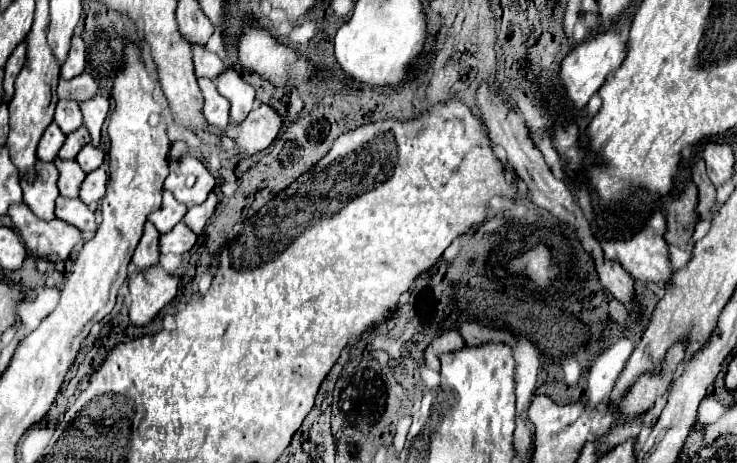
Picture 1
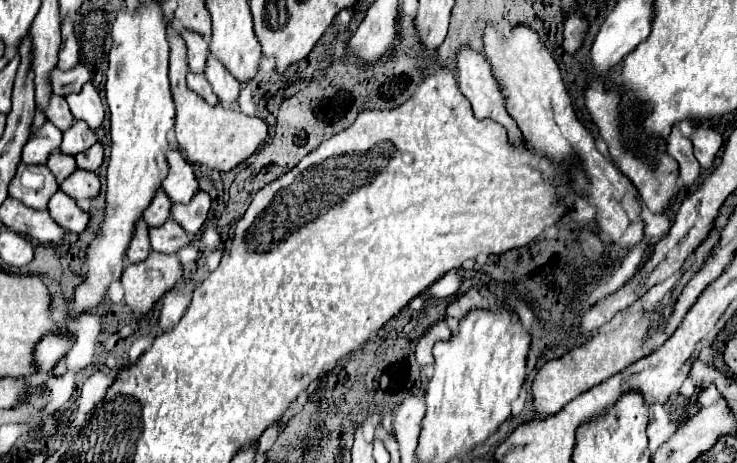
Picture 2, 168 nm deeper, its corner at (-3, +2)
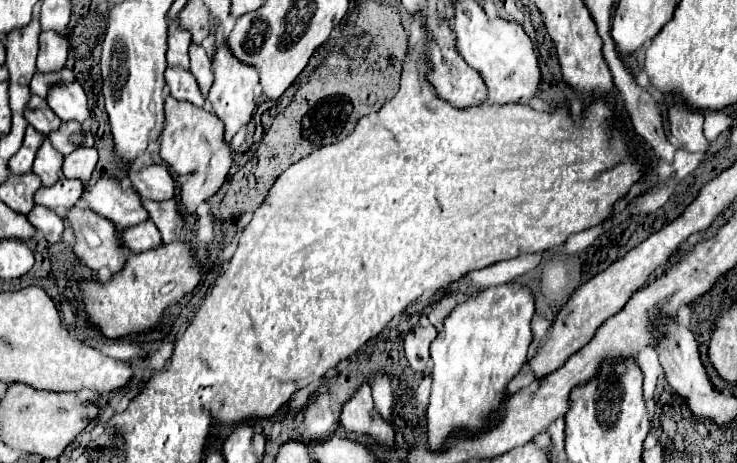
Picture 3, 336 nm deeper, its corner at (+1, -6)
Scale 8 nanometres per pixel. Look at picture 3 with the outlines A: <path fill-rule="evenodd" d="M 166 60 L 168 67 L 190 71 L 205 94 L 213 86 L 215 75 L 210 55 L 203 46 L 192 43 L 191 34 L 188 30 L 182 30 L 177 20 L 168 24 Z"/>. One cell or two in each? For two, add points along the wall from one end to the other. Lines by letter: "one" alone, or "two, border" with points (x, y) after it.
A: two, border (191, 42), (188, 48), (190, 70)

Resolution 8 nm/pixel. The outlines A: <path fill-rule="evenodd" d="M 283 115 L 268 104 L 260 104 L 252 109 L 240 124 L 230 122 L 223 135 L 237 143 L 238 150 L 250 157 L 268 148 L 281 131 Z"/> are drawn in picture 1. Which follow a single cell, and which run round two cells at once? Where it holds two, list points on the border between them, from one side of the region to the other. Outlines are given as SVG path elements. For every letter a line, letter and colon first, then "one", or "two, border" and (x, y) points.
A: one

